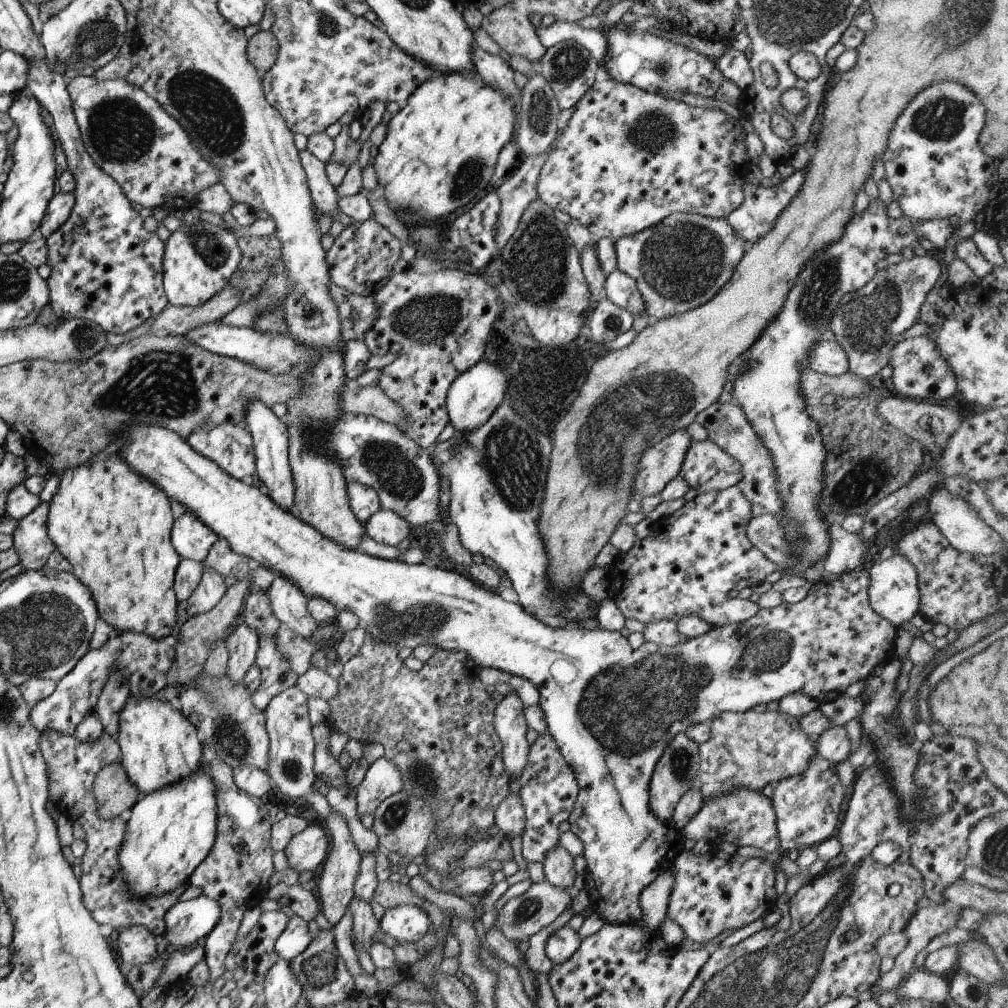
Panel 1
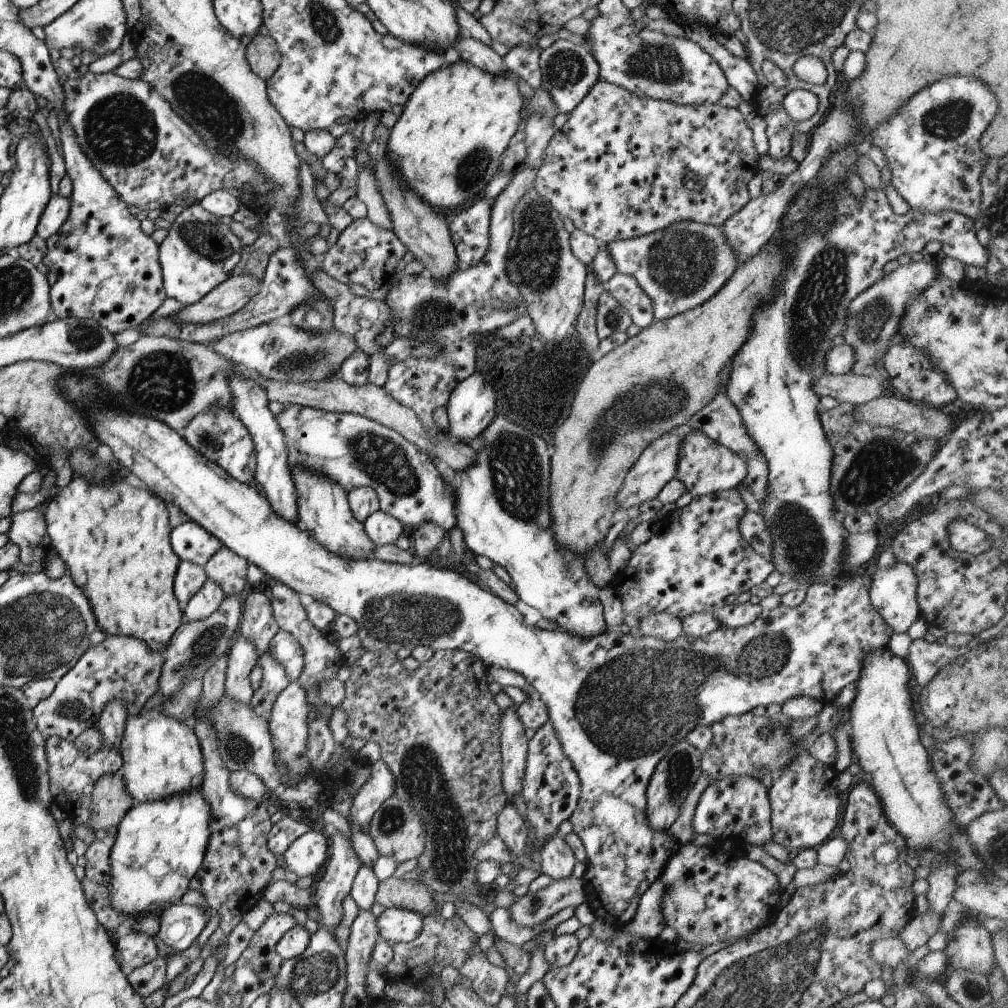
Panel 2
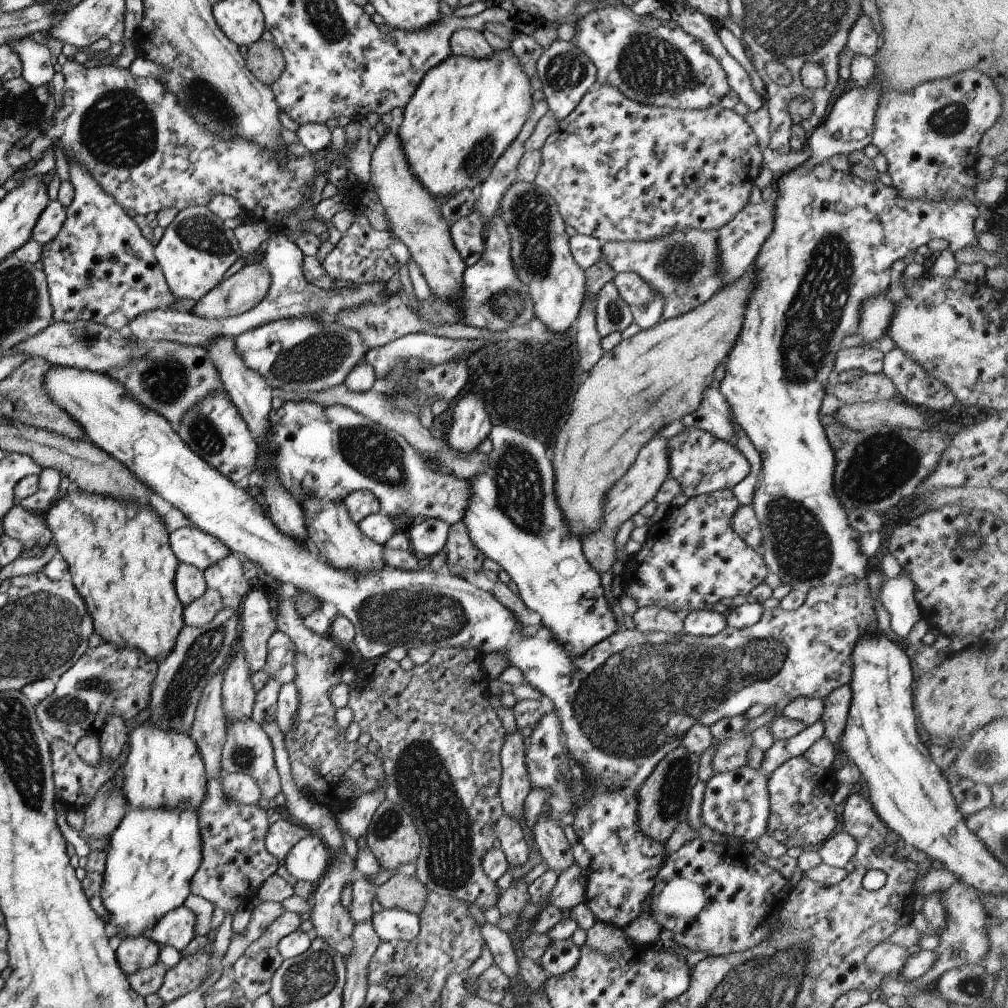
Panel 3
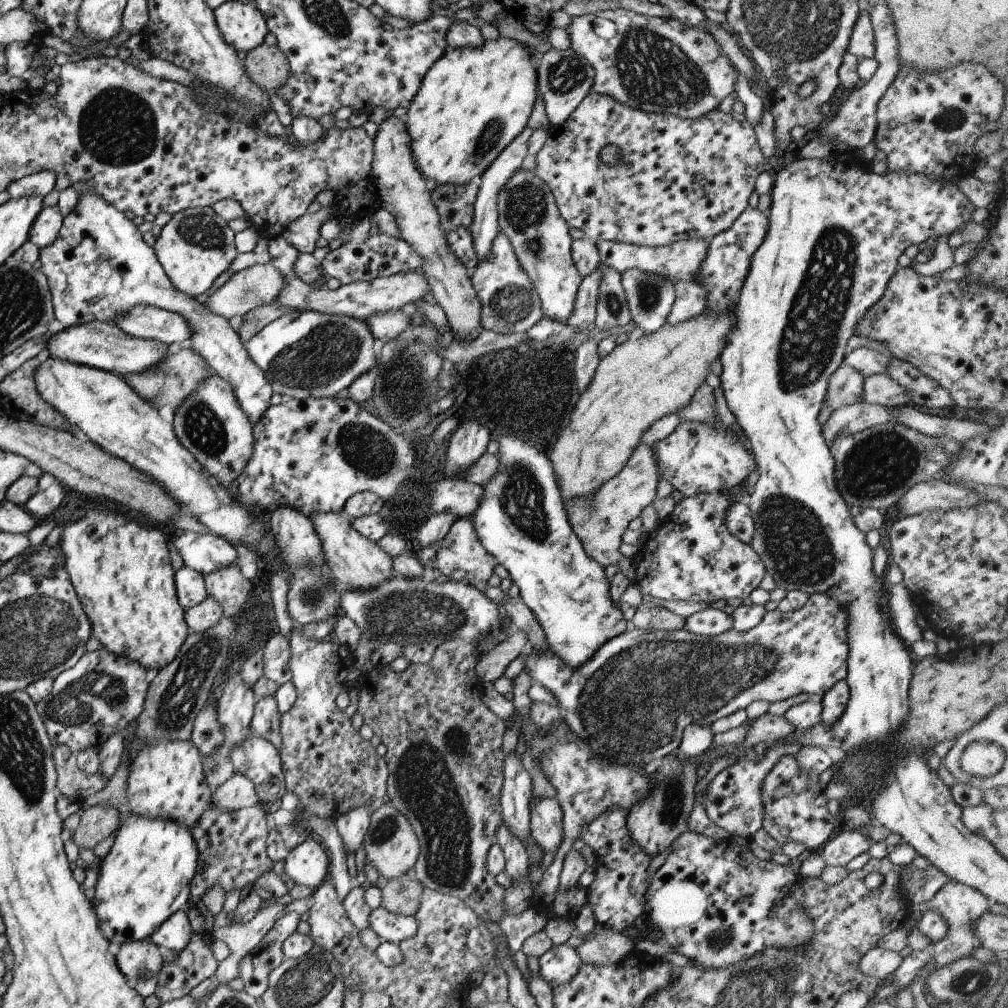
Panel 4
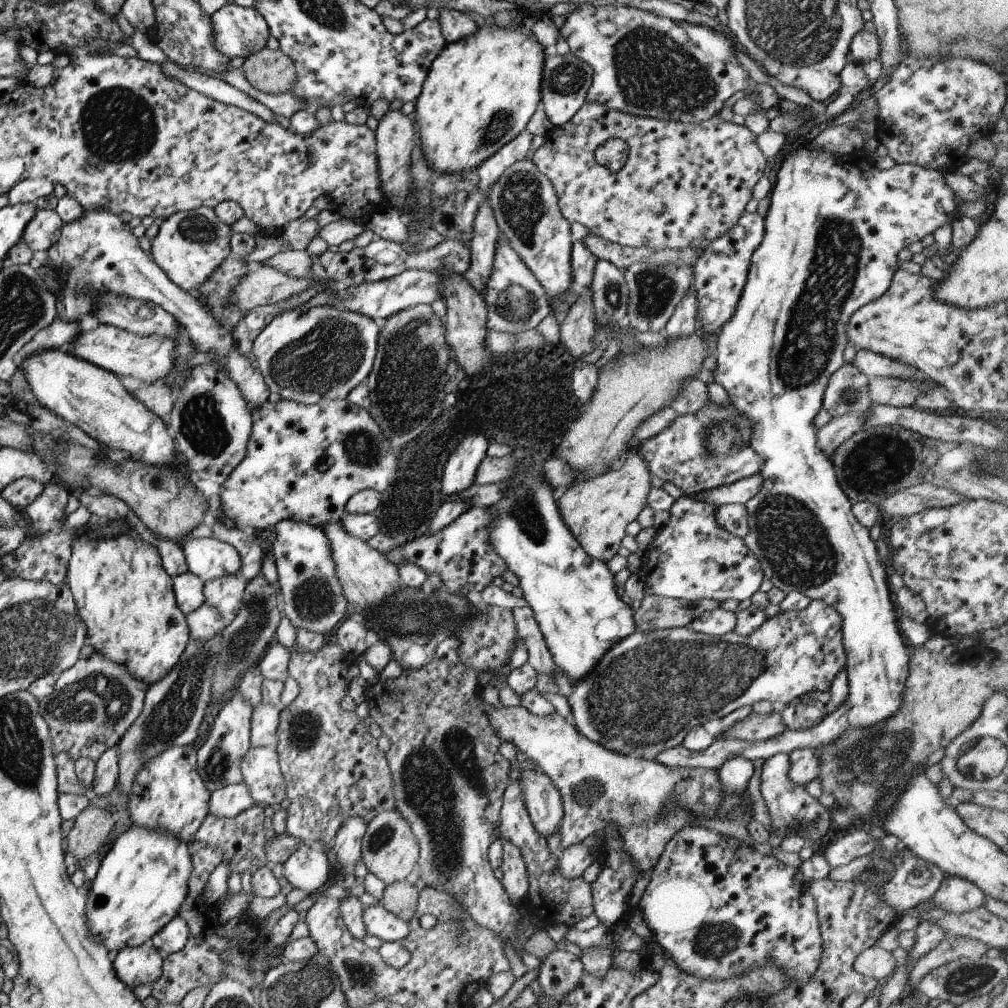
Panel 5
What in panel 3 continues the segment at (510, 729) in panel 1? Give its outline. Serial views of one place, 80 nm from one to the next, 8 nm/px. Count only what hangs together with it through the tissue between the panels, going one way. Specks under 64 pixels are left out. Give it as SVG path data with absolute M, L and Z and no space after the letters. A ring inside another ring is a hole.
M519 730L506 736L500 748L500 785L498 799L503 814L510 816L517 823L523 818L523 800L530 791L530 780L526 771L523 737Z

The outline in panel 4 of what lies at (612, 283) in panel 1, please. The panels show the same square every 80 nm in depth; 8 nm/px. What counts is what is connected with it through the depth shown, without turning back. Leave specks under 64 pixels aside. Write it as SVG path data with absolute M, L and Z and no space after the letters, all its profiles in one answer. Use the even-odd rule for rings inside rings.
M636 268L627 269L620 273L620 283L634 326L641 328L645 335L660 329L666 323L666 316L674 301L674 284L661 275Z

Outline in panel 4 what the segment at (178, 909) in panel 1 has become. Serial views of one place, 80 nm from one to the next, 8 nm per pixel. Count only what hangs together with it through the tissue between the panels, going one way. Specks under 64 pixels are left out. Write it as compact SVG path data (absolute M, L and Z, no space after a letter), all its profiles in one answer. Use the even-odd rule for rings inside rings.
M179 909L166 918L149 939L162 953L170 950L178 953L189 942L192 931L187 915Z

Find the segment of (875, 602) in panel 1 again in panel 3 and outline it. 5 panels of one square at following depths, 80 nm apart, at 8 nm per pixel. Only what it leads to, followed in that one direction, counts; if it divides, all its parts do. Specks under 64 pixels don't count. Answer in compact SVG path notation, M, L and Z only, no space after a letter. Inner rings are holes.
M902 571L895 578L883 577L879 600L889 613L890 629L899 639L911 632L913 624L922 618L922 612L913 596L913 583Z

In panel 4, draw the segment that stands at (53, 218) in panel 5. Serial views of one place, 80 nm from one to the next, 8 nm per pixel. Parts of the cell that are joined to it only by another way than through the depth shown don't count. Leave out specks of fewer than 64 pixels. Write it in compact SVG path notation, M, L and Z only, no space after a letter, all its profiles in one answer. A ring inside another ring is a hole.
M56 205L43 207L29 227L27 240L32 242L39 250L55 240L61 225L62 216Z

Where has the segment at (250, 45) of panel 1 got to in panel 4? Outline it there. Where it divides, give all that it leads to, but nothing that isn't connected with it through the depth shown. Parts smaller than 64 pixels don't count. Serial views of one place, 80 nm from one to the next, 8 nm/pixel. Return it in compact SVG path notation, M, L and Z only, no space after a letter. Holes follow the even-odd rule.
M261 43L249 52L242 61L247 78L266 92L275 92L286 82L289 65L277 46Z

